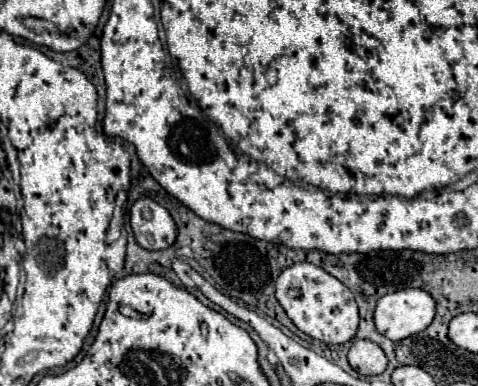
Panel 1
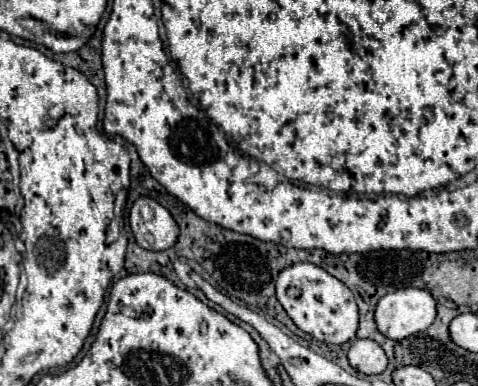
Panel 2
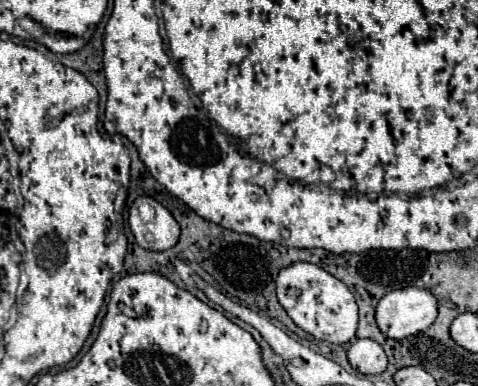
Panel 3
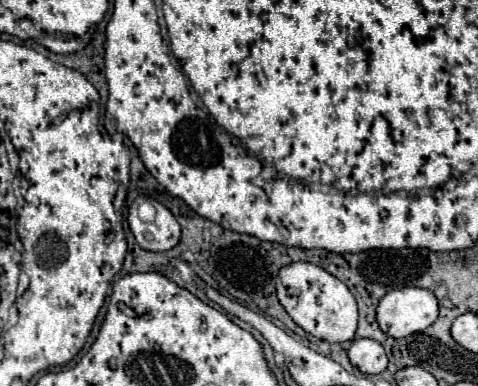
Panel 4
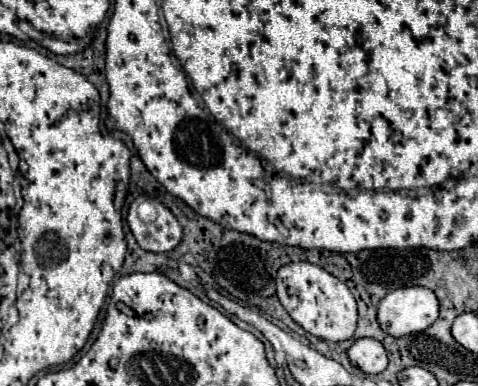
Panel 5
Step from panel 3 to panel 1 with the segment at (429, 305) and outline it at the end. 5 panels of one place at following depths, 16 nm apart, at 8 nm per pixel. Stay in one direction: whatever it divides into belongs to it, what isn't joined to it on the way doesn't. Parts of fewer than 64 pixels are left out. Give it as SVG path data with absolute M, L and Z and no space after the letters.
M406 288L378 300L374 322L376 330L390 340L404 340L426 330L436 316L436 302L426 290Z

